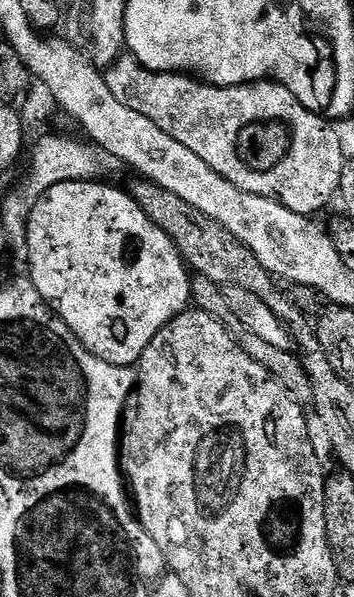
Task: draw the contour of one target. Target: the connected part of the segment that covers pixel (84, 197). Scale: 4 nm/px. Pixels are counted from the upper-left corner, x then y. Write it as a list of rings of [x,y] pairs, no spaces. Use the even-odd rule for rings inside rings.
[[[66,182],[49,188],[49,192],[45,192],[30,207],[31,215],[27,218],[27,230],[25,229],[25,249],[27,248],[27,262],[31,265],[31,271],[29,271],[31,283],[35,285],[44,302],[70,328],[76,340],[93,356],[109,364],[134,367],[145,352],[145,348],[149,348],[149,340],[153,340],[153,336],[157,336],[161,328],[165,328],[176,316],[188,309],[190,302],[187,301],[191,298],[192,275],[189,273],[187,263],[183,260],[183,255],[173,244],[173,240],[169,240],[169,236],[165,236],[165,232],[161,232],[161,228],[157,228],[157,224],[153,224],[149,216],[145,216],[145,212],[135,203],[135,199],[126,189],[118,190],[115,186],[118,185],[105,182]]]

